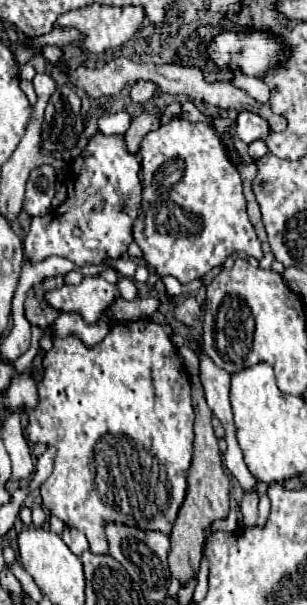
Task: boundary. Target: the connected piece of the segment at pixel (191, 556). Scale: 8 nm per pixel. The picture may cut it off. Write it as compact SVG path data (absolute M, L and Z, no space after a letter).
M193 378L193 406L195 406L195 450L193 464L187 480L187 498L179 510L179 518L175 520L171 532L171 554L169 554L169 570L171 576L179 580L181 586L187 586L191 578L199 572L199 562L203 556L203 548L207 540L213 536L211 524L227 518L229 514L229 478L221 464L221 452L217 446L217 436L211 426L211 410L203 398L203 386L199 378Z

